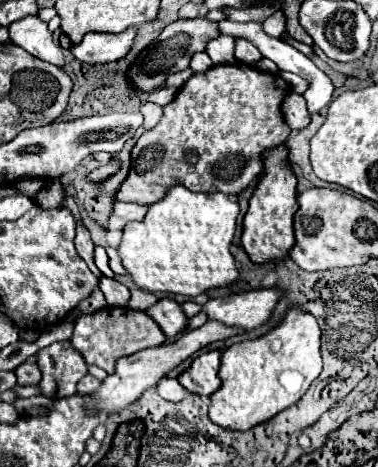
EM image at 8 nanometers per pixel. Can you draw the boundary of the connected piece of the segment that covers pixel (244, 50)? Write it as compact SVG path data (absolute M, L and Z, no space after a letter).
M235 37L235 59L241 63L255 63L261 59L261 53L251 41Z

